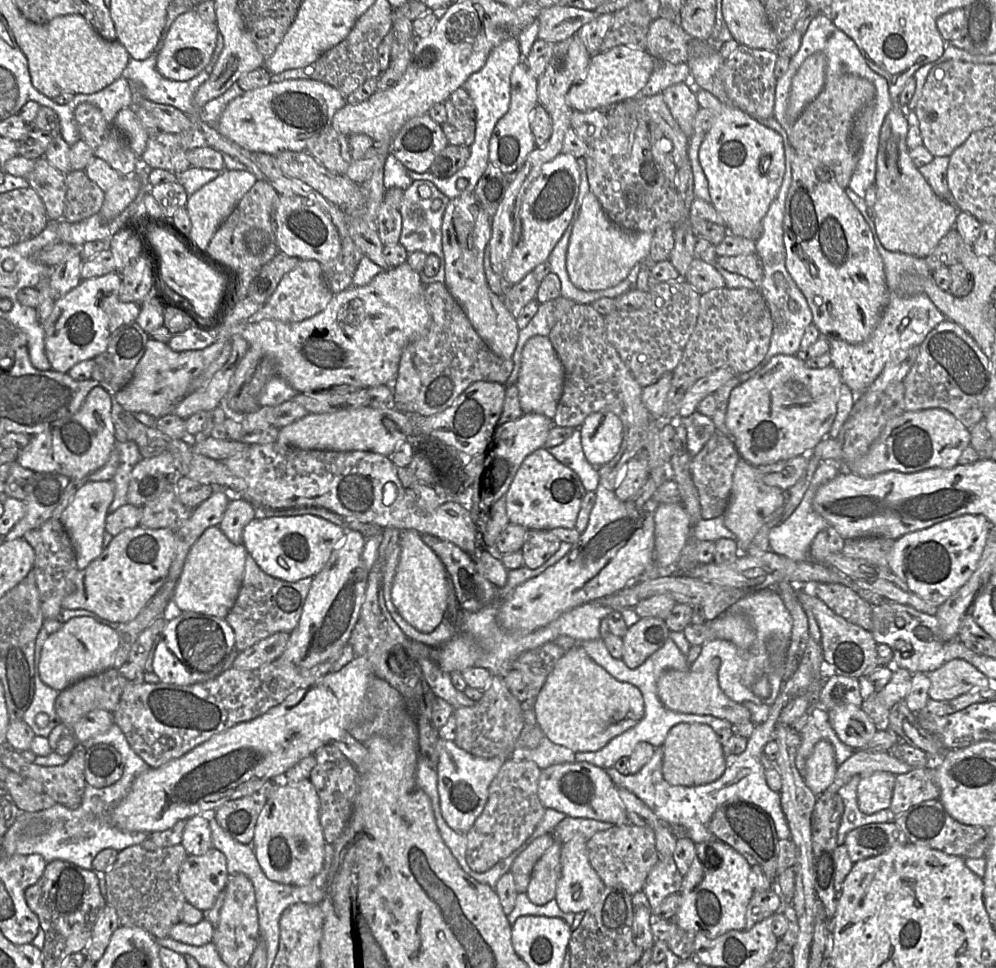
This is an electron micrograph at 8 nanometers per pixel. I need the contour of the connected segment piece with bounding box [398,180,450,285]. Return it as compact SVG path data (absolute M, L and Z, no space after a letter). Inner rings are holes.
M414 180L412 185L404 190L404 194L399 207L402 218L402 228L399 238L399 244L405 247L408 253L421 251L426 254L435 254L440 259L439 271L434 276L426 276L420 272L421 282L427 285L434 282L444 283L445 263L442 251L442 221L445 209L450 199L445 196L433 183L426 180ZM427 185L431 190L429 198L421 198L418 193L418 187Z

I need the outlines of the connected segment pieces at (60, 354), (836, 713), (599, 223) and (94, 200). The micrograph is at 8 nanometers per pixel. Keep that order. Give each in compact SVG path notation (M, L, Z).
M118 272L81 280L62 298L55 301L53 311L43 324L44 351L51 369L67 373L75 364L106 350L113 334L123 325L136 322L140 305L121 302L121 277Z
M854 705L834 708L828 715L840 741L854 750L865 747L878 731L869 716Z
M589 190L573 226L566 256L570 281L584 291L605 290L618 285L637 263L648 260L652 232L629 232L615 225Z
M71 170L65 177L66 194L62 219L76 223L99 213L105 192L88 178L84 170Z

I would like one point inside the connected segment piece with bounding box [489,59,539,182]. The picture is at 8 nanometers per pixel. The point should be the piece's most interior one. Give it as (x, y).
(512, 140)

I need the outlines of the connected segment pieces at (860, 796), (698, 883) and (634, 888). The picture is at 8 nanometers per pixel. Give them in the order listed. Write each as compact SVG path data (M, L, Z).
M876 771L861 778L857 788L857 801L865 814L874 814L888 809L893 795L896 775L891 772Z
M717 839L696 844L697 854L683 876L681 905L674 922L683 930L715 939L730 930L744 930L746 909L754 893L749 883L751 866L733 847Z
M631 823L597 832L588 839L586 850L591 866L604 885L623 888L632 896L643 890L649 872L659 860L654 830Z

